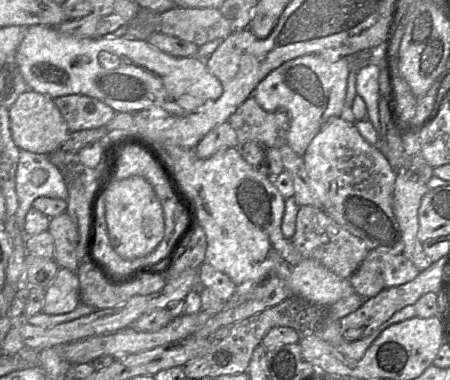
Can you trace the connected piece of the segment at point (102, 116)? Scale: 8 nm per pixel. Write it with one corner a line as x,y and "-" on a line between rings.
69,94
53,99
69,132
104,127
116,113
102,101
81,94

